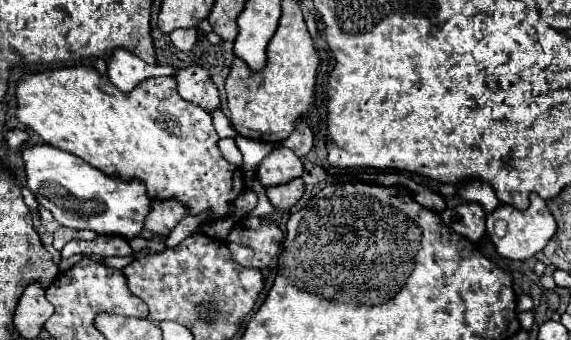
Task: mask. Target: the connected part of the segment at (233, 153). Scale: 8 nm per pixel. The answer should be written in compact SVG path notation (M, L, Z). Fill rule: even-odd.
M224 138L224 140L220 140L220 142L218 142L218 148L220 148L222 156L224 156L230 164L234 164L234 166L242 166L242 154L240 154L240 150L238 150L238 146L234 144L232 138Z

